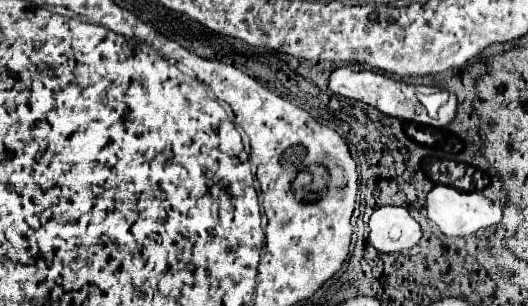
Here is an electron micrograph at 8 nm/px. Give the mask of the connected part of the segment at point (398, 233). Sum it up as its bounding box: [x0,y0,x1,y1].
[370,207,420,253]

